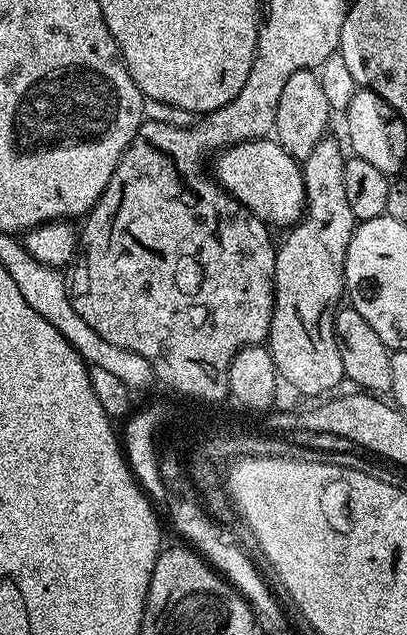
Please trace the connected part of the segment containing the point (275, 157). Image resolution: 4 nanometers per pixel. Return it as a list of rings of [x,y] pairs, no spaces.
[[[275,139],[239,141],[236,145],[227,146],[215,158],[215,161],[214,177],[220,188],[232,194],[241,205],[245,205],[265,225],[291,227],[303,217],[302,165],[280,146],[279,141]]]

